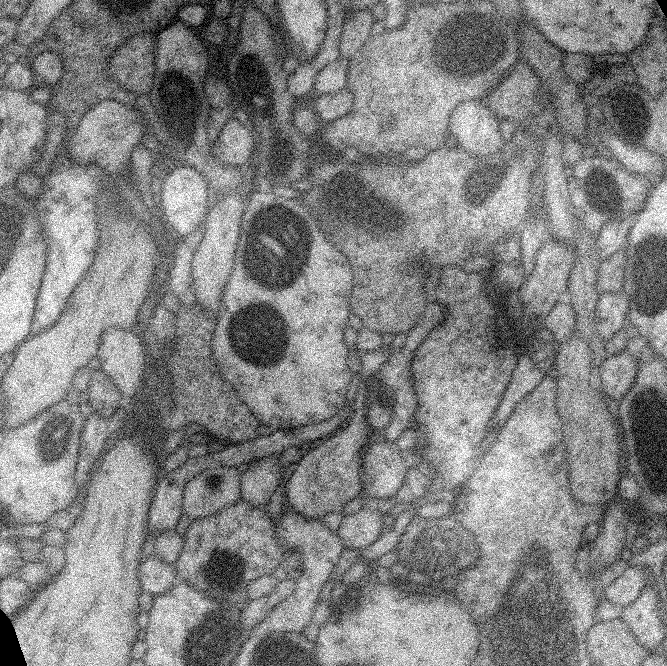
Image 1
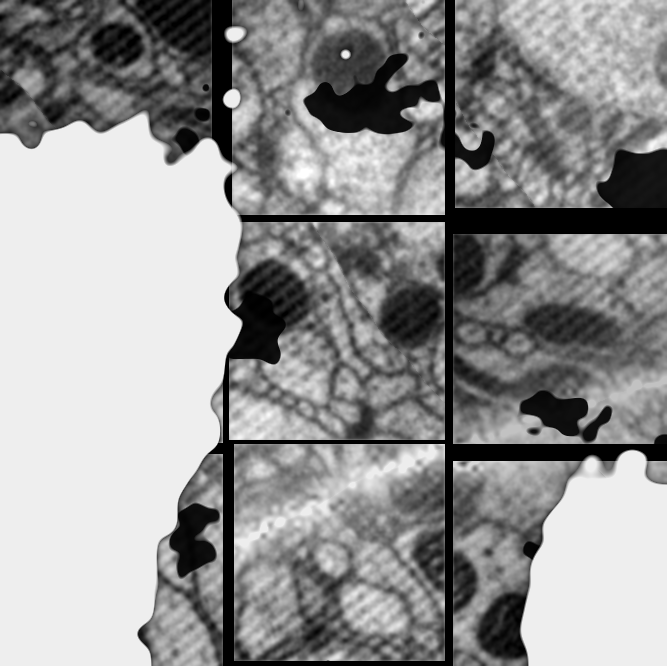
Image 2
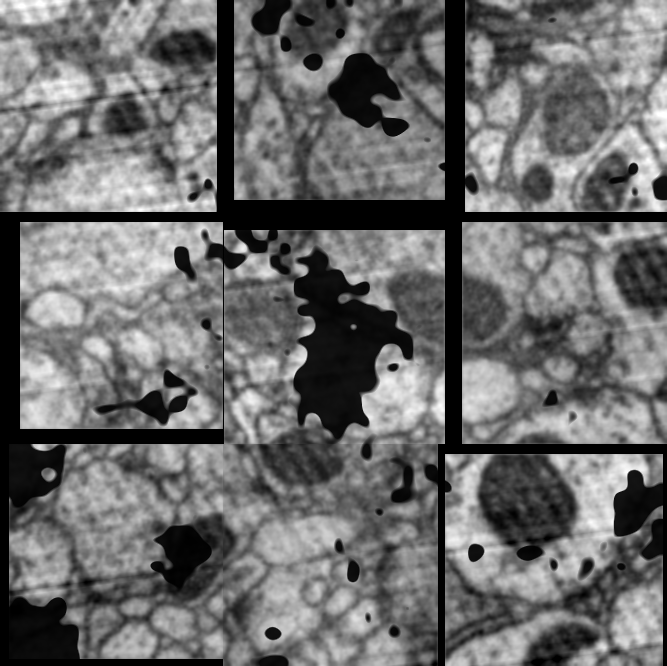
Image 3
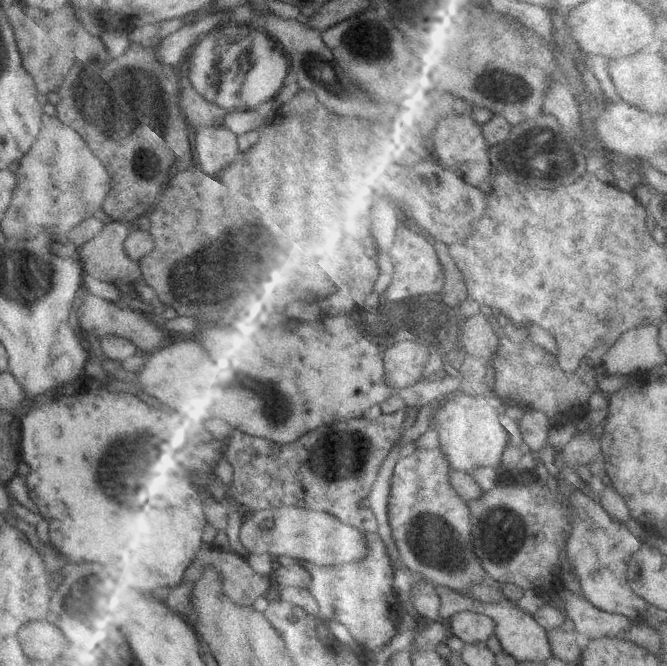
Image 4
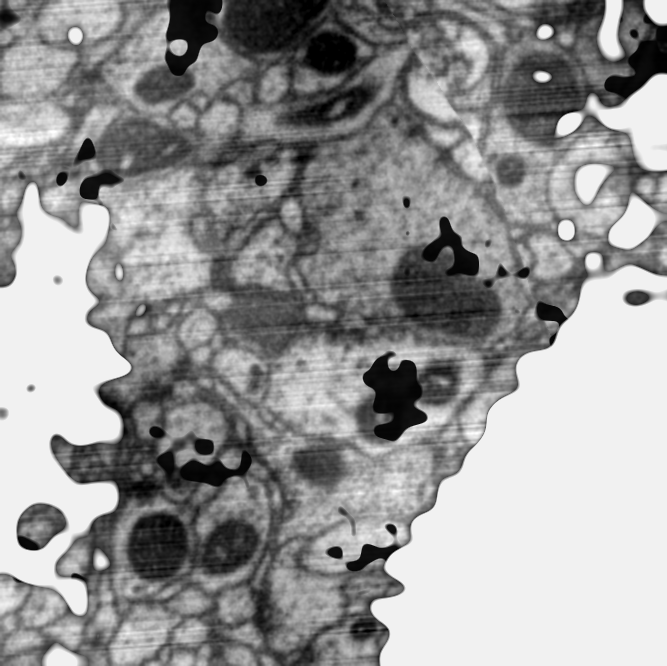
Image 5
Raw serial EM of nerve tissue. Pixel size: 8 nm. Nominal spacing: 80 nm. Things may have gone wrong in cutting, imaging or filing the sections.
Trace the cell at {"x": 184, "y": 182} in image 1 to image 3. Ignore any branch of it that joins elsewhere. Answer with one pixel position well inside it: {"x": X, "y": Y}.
{"x": 478, "y": 390}

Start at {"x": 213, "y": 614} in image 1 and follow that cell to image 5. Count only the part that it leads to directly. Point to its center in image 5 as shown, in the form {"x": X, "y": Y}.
{"x": 146, "y": 627}

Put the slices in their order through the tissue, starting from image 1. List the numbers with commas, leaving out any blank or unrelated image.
1, 2, 5, 4, 3

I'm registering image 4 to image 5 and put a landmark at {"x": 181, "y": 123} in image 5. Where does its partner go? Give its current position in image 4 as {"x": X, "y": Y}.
{"x": 496, "y": 132}

